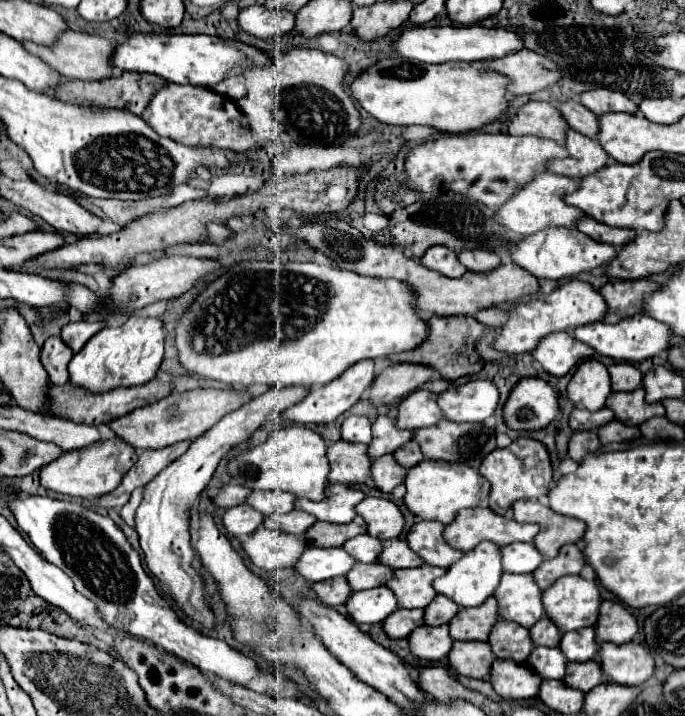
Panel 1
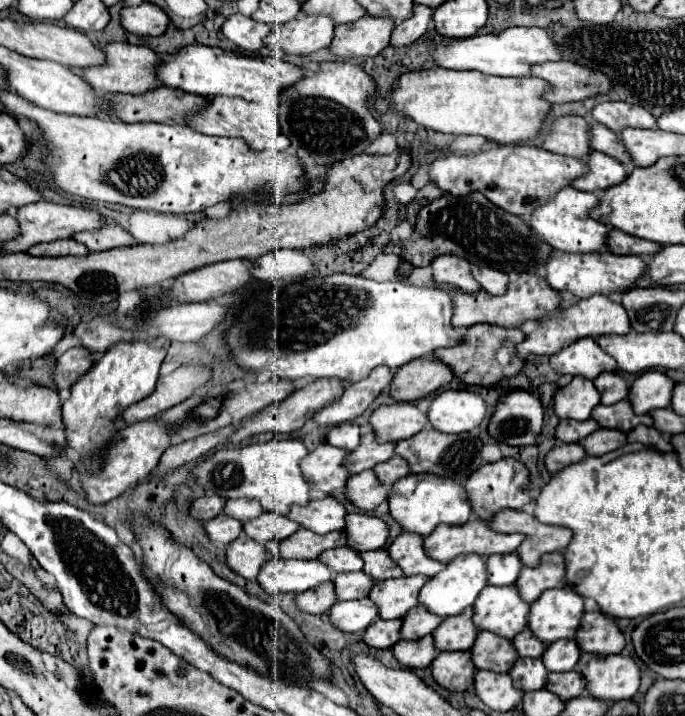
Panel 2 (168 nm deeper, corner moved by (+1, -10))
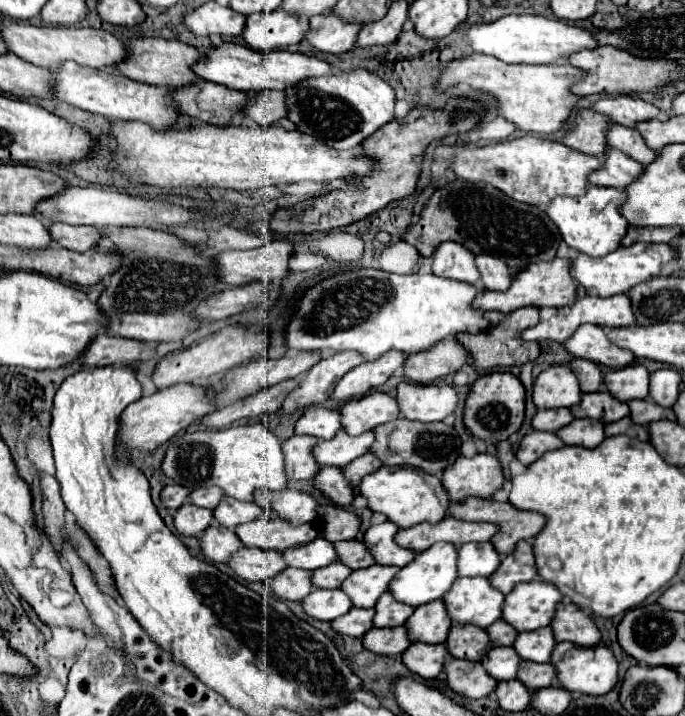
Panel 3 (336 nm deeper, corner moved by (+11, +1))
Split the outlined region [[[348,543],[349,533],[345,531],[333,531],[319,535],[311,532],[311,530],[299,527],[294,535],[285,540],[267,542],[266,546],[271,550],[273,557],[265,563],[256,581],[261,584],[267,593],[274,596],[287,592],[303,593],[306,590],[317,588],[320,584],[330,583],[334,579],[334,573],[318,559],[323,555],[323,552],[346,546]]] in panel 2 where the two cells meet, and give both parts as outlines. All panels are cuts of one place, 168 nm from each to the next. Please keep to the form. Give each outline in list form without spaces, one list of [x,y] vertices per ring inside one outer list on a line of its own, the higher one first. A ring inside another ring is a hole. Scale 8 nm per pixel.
[[[299,527],[294,535],[285,540],[267,542],[274,557],[294,560],[316,560],[323,552],[349,543],[349,533],[333,531],[324,535]]]
[[[272,557],[259,572],[256,581],[271,595],[303,593],[320,584],[330,583],[334,573],[316,560],[294,560]]]

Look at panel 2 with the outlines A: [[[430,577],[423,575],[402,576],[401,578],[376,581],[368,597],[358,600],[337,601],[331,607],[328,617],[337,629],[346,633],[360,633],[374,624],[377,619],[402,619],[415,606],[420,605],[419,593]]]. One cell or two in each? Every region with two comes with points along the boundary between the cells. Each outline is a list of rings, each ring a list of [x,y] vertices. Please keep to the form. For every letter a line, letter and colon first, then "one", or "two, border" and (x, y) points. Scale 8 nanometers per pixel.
A: two, border (367, 597), (374, 601), (378, 609), (379, 618)

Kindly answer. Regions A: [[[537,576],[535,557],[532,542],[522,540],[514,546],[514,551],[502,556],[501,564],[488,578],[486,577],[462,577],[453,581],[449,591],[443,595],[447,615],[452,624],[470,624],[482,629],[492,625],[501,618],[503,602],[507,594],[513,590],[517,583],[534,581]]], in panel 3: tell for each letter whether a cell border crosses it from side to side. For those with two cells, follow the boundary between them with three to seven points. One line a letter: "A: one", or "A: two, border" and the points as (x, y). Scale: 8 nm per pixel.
A: two, border (488, 577), (488, 582), (505, 596)

